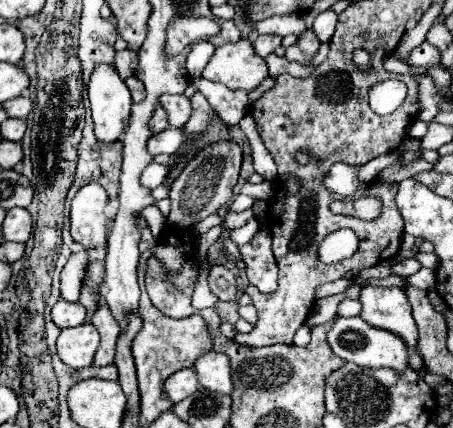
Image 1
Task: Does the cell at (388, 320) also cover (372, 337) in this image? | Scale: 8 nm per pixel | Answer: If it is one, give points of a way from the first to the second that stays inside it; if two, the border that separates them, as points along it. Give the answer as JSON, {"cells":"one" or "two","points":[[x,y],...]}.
{"cells":"two","points":[[360,315],[362,320],[370,326],[392,332],[392,334],[396,334],[396,336],[399,336],[404,341],[409,352],[409,367]]}

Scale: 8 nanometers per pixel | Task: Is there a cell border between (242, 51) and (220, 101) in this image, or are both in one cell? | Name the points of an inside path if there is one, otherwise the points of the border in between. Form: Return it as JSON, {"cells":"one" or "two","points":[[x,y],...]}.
{"cells":"two","points":[[202,75],[203,78],[206,78],[211,82],[225,84],[230,90],[242,91],[248,94]]}

